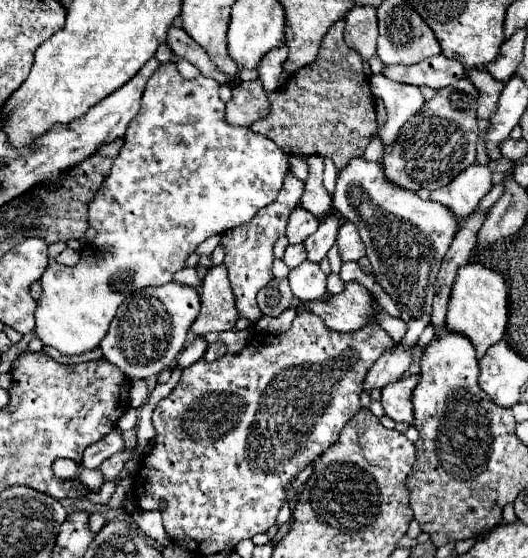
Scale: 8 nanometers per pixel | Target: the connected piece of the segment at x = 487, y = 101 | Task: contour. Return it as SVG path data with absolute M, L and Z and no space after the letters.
M467 71L467 79L479 89L479 119L489 119L497 111L497 101L503 89L501 81L495 81L487 71Z

